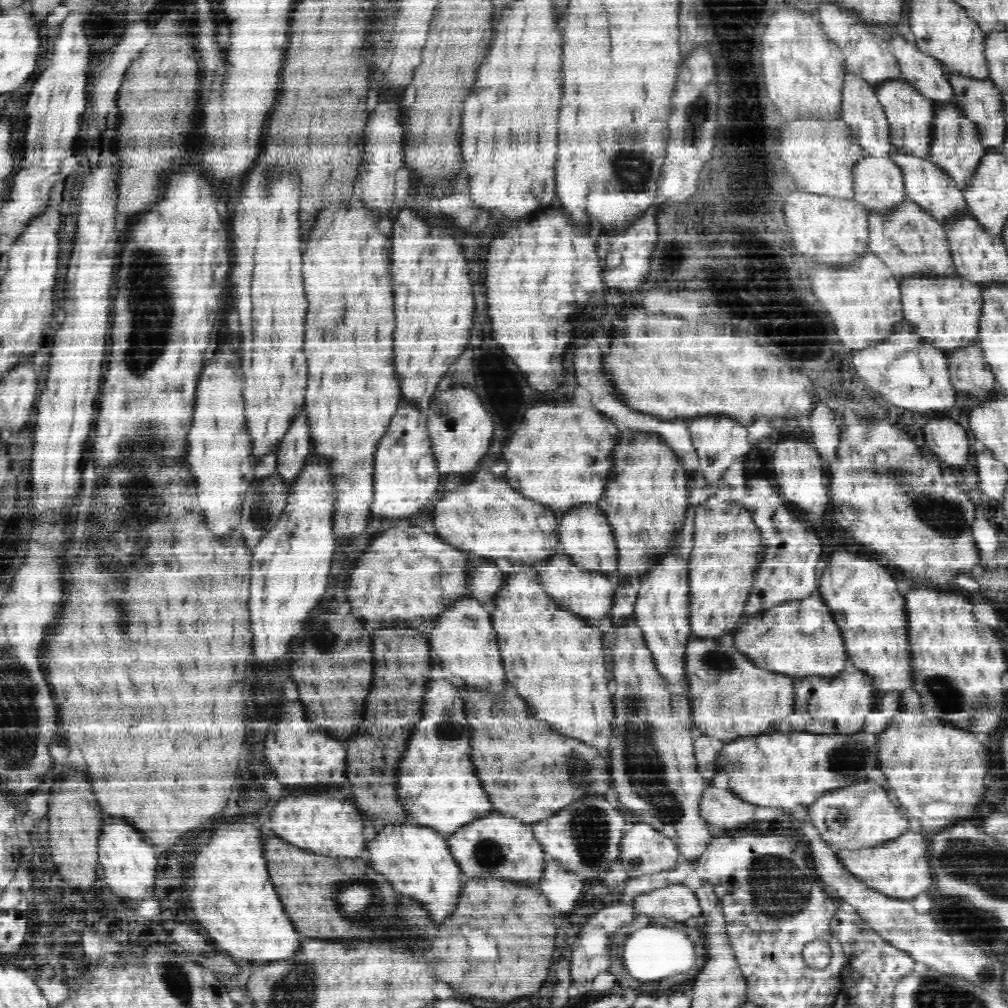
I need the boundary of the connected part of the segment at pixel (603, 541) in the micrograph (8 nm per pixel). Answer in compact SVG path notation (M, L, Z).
M598 503L572 509L570 514L559 520L558 547L580 568L597 573L613 574L617 570L618 551L616 539L605 512Z

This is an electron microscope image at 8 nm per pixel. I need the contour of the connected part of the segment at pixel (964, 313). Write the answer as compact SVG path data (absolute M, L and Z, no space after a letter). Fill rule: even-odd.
M956 275L949 279L910 277L901 282L904 322L913 334L951 355L957 350L979 346L982 314L986 302L984 287Z

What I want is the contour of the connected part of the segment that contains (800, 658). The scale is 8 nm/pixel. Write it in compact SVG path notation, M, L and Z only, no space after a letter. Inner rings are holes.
M814 593L799 601L790 601L757 616L748 617L734 634L735 646L749 656L758 666L792 674L794 676L832 676L851 669L843 630L836 622L832 609L818 594Z

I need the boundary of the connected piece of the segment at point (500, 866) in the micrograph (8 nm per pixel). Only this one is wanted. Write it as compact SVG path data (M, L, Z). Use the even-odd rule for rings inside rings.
M492 814L464 826L464 830L447 836L447 840L456 862L460 862L460 868L470 878L502 878L530 884L532 888L538 888L542 882L544 868L548 862L544 858L544 848L540 846L528 822L524 824L520 820Z

